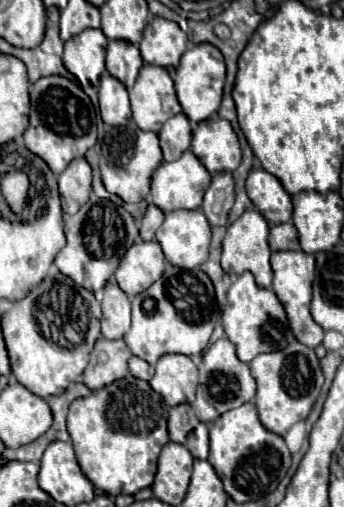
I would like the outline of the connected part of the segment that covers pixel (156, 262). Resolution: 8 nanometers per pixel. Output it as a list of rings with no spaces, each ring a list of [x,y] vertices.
[[[139,242],[133,244],[131,250],[127,250],[127,254],[121,258],[115,280],[119,288],[133,298],[157,282],[163,276],[163,270],[165,258],[161,246],[157,242]]]

